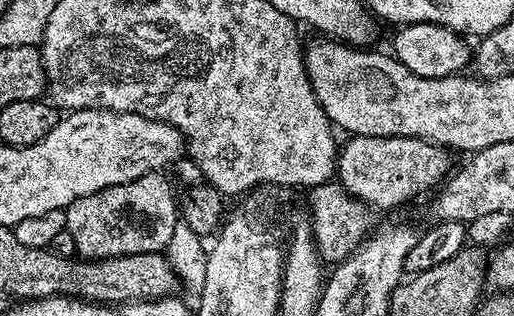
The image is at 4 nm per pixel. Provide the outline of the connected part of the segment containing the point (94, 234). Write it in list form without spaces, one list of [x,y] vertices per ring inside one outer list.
[[[153,172],[146,176],[138,176],[138,180],[130,180],[126,184],[114,184],[110,188],[102,188],[102,192],[94,192],[90,196],[82,196],[71,202],[66,208],[67,229],[71,230],[76,241],[76,254],[81,259],[91,260],[127,254],[155,254],[163,251],[174,236],[176,223],[182,218],[182,210],[178,205],[178,190],[176,194],[166,175],[164,172]]]

